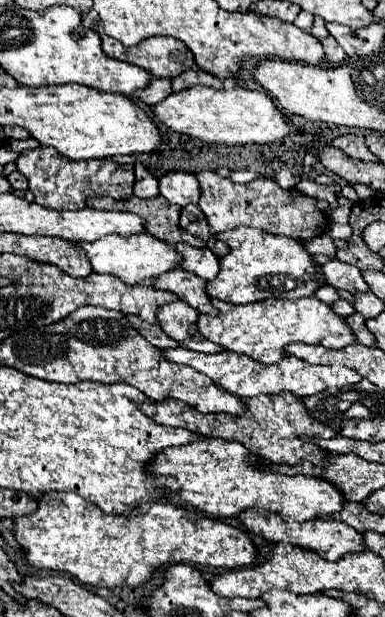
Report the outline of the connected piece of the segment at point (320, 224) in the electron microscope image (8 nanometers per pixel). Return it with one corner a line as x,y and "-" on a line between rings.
202,171
196,175
202,187
198,201
214,233
236,229
242,225
260,227
274,235
292,237
300,243
310,241
326,233
326,215
316,207
316,199
300,193
298,189
282,189
276,181
256,179
250,183
234,183
228,177
220,177
214,171

